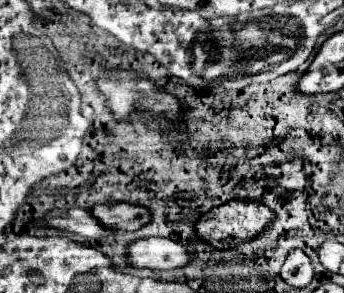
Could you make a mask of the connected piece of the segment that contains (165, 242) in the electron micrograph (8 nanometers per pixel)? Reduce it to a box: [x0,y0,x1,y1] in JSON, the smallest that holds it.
[126,237,188,269]

